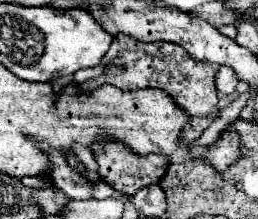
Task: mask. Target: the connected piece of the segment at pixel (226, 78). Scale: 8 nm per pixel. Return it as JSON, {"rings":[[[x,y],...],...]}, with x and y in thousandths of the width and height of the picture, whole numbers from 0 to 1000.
{"rings":[[[853,306],[845,342],[837,342],[837,397],[845,397],[845,416],[860,416],[860,425],[891,434],[891,425],[907,425],[907,416],[915,416],[922,370],[930,370],[930,361],[922,361],[922,342],[915,342],[891,306]]]}

